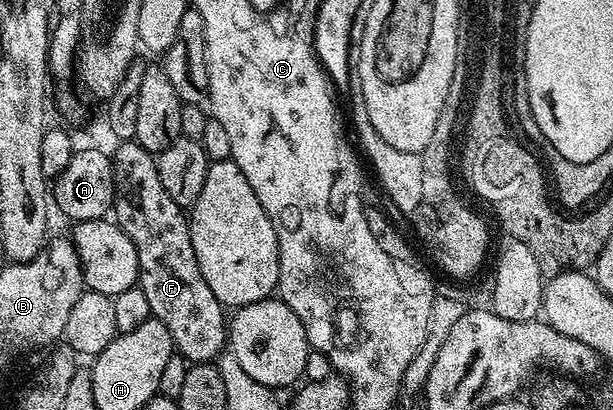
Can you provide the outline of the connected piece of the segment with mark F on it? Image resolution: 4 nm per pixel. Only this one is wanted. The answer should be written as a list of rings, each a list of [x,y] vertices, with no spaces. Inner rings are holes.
[[[122,141],[118,148],[112,151],[112,164],[114,166],[114,205],[113,218],[120,229],[128,233],[128,241],[136,245],[138,258],[137,286],[144,289],[144,298],[148,301],[151,316],[162,322],[164,329],[174,342],[174,350],[186,360],[187,364],[214,363],[228,343],[228,319],[220,301],[208,289],[208,281],[204,281],[204,273],[200,273],[200,265],[196,261],[196,253],[192,249],[190,224],[188,215],[183,208],[168,197],[164,185],[160,185],[158,165],[155,156],[145,151],[142,146],[133,141]]]

